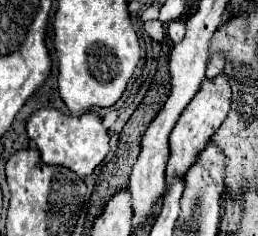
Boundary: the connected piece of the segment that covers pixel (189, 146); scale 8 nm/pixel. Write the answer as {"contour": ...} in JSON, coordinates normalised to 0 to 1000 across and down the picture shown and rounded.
{"contour":[[[849,318],[826,343],[810,343],[810,335],[787,343],[771,394],[756,403],[756,419],[740,419],[740,436],[725,445],[725,470],[709,470],[694,521],[678,530],[678,547],[663,555],[663,581],[655,581],[663,665],[655,665],[647,733],[640,733],[655,792],[663,792],[663,758],[678,758],[678,750],[709,758],[709,742],[725,742],[725,725],[740,716],[740,682],[756,682],[771,665],[771,640],[787,640],[787,623],[818,597],[818,572],[872,513],[872,496],[888,479],[888,419],[895,419],[895,369],[880,352],[880,318]]]}

